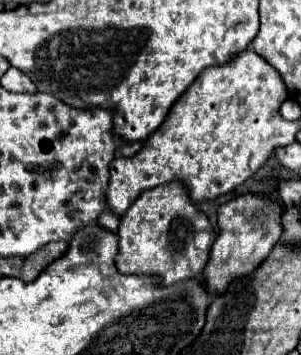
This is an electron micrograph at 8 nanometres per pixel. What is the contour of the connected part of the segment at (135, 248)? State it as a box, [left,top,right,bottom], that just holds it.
[116,183,210,285]

